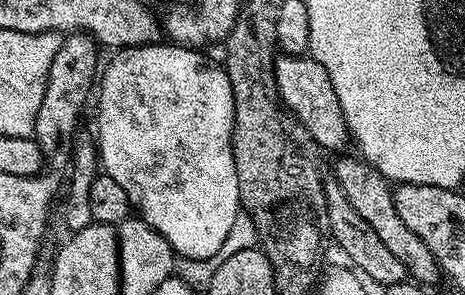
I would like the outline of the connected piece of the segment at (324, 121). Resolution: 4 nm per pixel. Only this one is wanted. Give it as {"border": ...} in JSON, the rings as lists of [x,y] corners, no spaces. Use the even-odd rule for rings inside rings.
{"border":[[[280,54],[276,60],[276,83],[284,106],[314,136],[321,151],[340,150],[349,145],[348,125],[342,116],[342,104],[338,104],[338,92],[326,76],[326,68],[318,64],[311,56],[298,54]]]}

